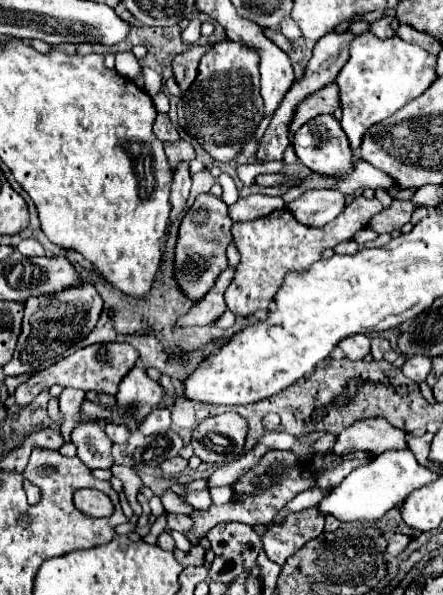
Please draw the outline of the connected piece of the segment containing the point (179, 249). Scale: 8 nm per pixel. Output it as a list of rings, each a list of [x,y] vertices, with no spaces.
[[[213,194],[197,196],[193,206],[181,218],[175,244],[175,282],[193,302],[199,302],[213,288],[217,276],[229,266],[225,248],[233,240],[231,226],[233,220],[229,218],[227,204]]]

